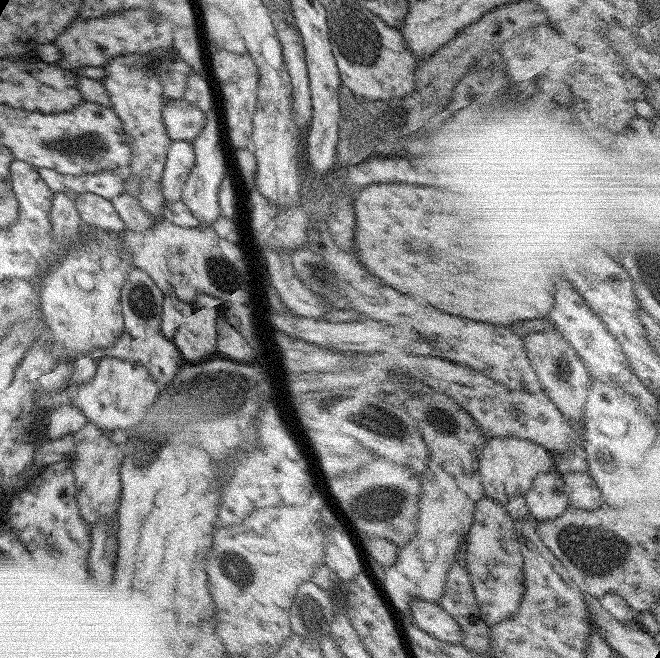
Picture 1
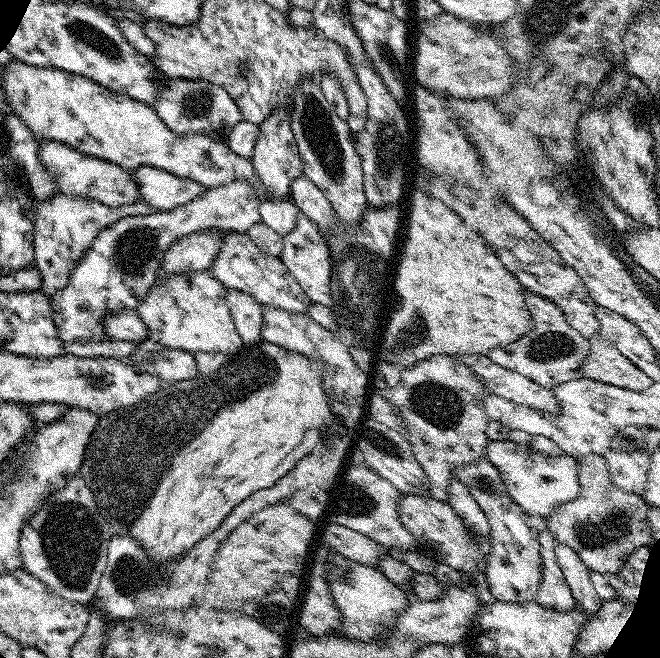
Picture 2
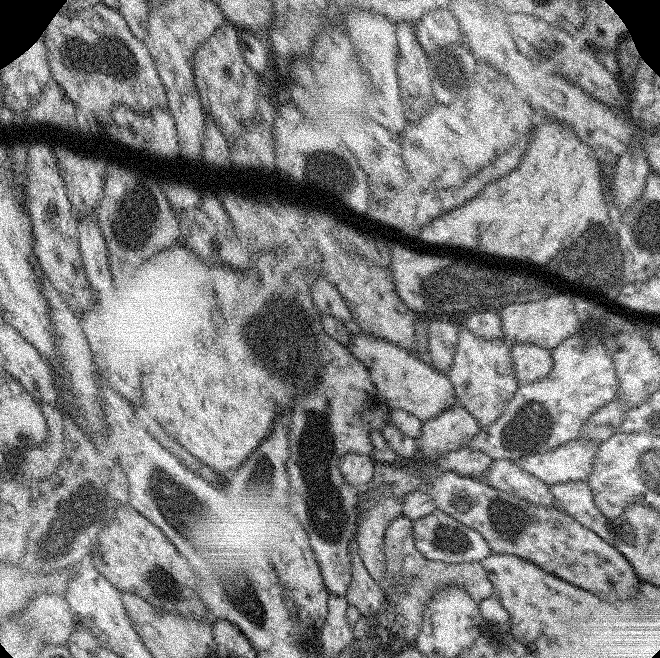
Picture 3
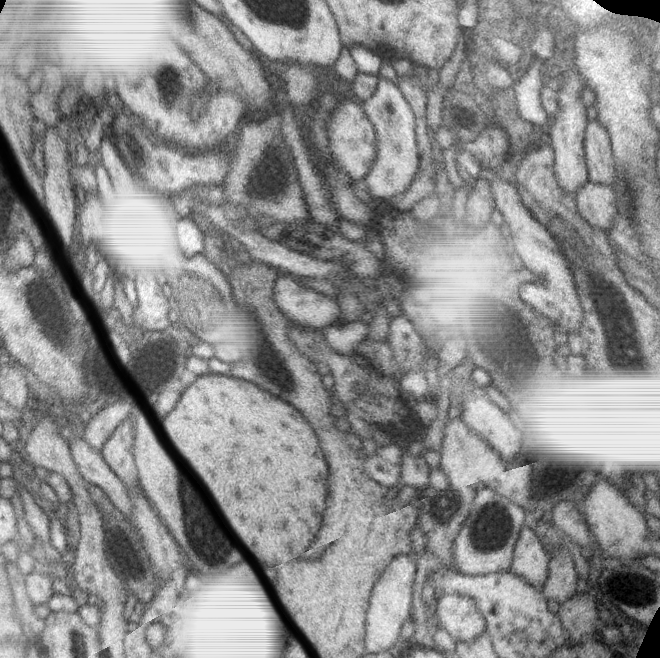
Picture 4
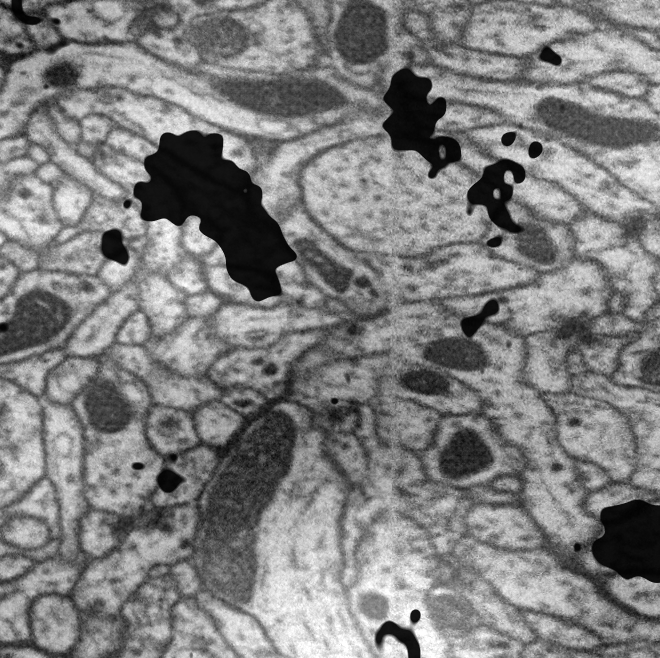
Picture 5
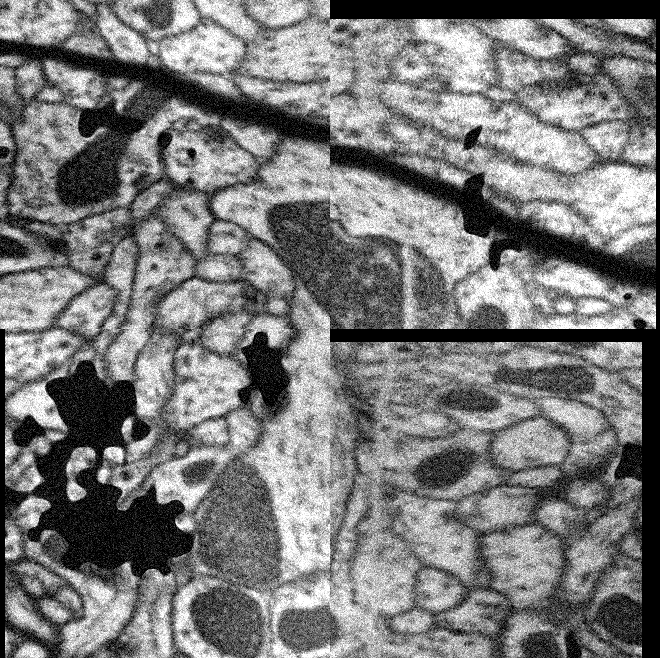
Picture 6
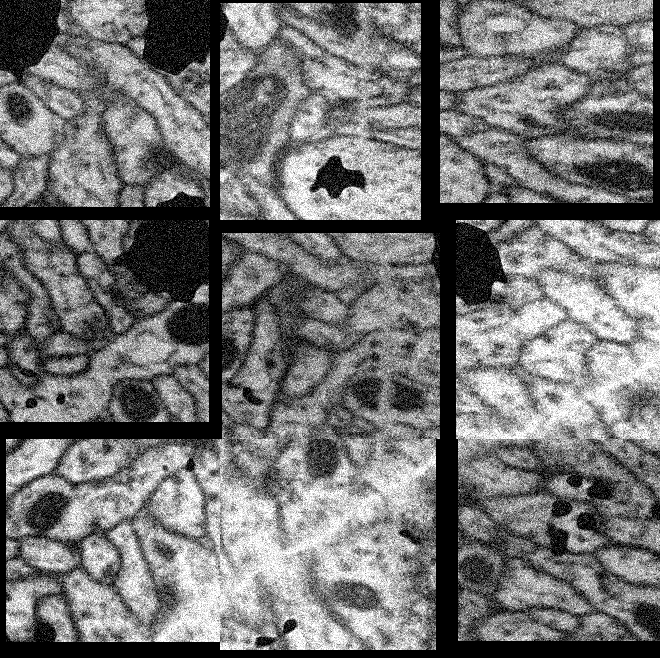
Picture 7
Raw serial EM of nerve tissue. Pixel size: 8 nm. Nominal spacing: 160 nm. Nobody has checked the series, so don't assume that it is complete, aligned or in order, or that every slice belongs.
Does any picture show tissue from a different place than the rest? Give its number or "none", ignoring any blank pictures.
4

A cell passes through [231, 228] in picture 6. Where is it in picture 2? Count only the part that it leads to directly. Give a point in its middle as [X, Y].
[280, 217]

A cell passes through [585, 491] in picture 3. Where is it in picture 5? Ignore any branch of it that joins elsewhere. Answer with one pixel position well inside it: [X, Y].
[33, 373]

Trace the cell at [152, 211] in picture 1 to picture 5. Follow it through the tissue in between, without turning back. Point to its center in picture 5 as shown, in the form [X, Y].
[27, 215]

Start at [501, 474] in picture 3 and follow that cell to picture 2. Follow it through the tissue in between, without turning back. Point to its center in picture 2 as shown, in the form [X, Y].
[105, 183]

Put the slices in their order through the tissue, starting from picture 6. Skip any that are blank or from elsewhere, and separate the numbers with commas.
6, 2, 3, 5, 1, 7

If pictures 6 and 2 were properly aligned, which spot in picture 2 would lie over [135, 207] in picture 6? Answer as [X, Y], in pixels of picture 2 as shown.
[253, 129]

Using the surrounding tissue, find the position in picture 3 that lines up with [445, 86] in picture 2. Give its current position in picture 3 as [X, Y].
[136, 518]

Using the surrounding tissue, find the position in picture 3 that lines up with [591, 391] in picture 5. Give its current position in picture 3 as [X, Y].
[188, 112]

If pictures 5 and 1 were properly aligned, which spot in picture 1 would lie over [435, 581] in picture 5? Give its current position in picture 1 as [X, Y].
[311, 585]

